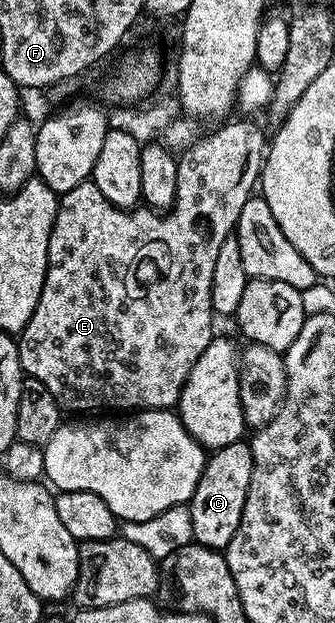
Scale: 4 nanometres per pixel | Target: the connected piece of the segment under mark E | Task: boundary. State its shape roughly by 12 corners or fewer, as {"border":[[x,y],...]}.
{"border":[[228,119],[163,215],[59,196],[19,365],[71,414],[171,410],[268,137]]}

